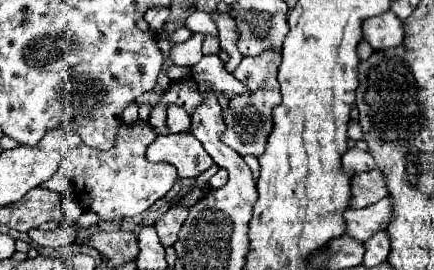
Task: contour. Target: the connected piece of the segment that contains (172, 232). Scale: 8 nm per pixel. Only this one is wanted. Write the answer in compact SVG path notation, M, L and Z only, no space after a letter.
M175 205L175 207L171 207L171 209L155 223L155 229L157 229L159 239L161 239L163 245L173 245L173 241L177 239L179 229L181 229L181 225L183 225L183 221L187 219L187 211L189 211L189 209Z

